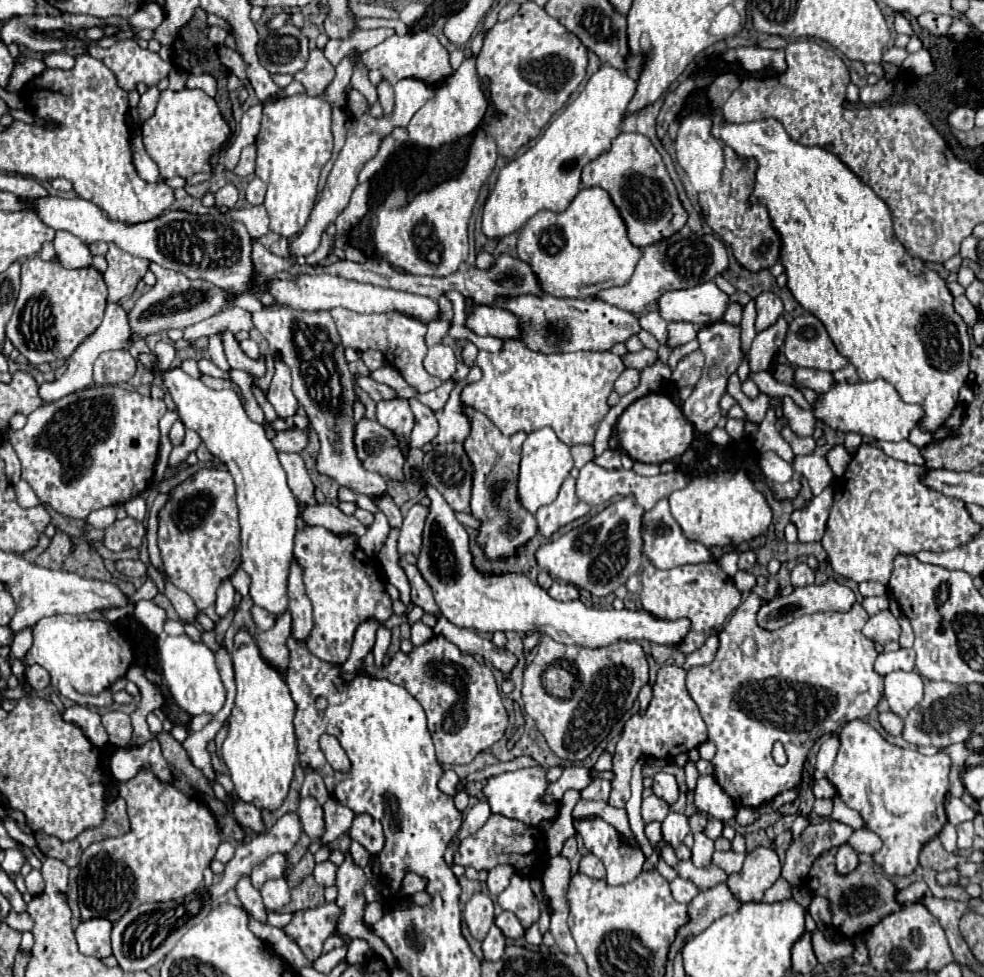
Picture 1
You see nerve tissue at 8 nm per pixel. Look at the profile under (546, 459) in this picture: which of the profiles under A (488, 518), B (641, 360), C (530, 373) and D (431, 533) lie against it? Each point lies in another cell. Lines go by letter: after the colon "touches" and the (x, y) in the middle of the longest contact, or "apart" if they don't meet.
A: touches (518, 477)
B: apart
C: touches (554, 432)
D: apart

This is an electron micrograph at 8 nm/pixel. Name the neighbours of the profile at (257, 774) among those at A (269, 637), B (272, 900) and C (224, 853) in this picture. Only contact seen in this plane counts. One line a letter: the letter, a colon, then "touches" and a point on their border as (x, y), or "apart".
A: touches (265, 660)
B: apart
C: apart

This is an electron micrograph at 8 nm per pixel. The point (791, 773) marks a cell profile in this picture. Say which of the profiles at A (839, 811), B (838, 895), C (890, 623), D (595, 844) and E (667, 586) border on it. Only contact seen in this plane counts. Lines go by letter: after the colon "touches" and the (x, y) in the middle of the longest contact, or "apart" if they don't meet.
A: apart
B: apart
C: touches (866, 636)
D: apart
E: touches (731, 614)

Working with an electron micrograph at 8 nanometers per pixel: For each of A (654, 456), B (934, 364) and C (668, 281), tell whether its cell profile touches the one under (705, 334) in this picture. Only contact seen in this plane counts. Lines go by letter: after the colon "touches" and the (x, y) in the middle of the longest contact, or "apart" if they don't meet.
A: touches (686, 418)
B: apart
C: apart

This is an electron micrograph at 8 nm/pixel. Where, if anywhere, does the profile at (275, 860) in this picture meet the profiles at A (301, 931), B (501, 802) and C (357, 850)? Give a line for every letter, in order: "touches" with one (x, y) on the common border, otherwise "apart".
A: apart
B: apart
C: apart

